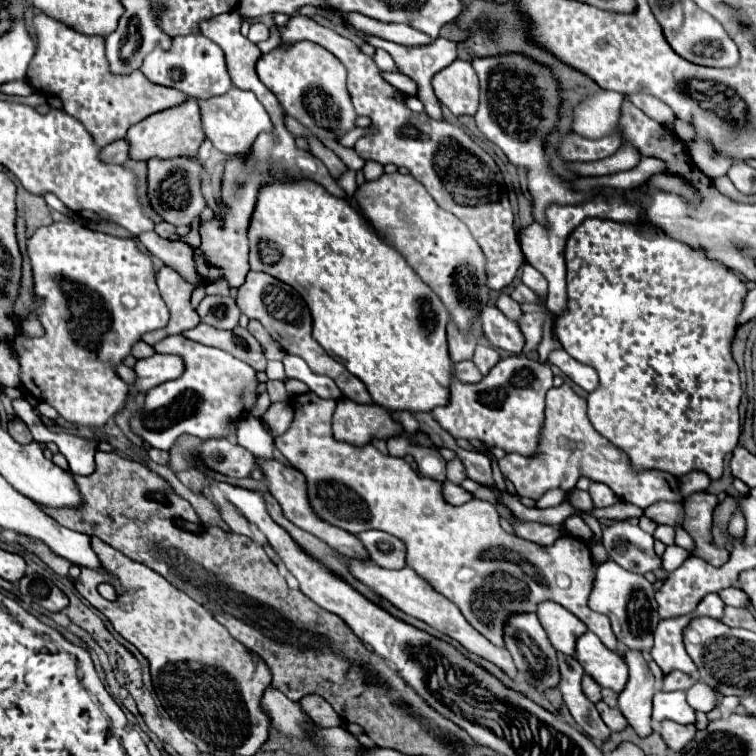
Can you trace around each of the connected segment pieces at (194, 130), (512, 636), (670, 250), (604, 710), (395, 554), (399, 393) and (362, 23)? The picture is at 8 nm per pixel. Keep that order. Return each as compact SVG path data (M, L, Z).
M195 99L185 101L179 107L167 109L163 113L155 113L137 125L133 125L125 141L129 141L129 159L133 161L149 161L153 157L157 159L173 159L173 157L197 157L197 149L203 143L205 133L201 127L201 115L199 105Z
M523 613L523 615L513 615L505 627L505 647L509 649L521 681L529 681L539 693L545 693L551 687L559 685L561 673L557 665L557 651L551 645L545 629L541 627L539 619L535 613Z
M585 219L567 239L565 247L565 265L567 265L567 309L555 321L555 337L561 347L575 357L577 361L591 365L599 373L599 387L587 397L587 415L593 427L609 439L615 447L623 449L631 461L631 469L641 473L645 469L667 471L675 477L681 477L689 471L703 471L711 479L719 479L723 475L723 459L729 451L735 449L741 435L741 419L739 419L739 403L741 403L741 377L737 363L731 357L731 341L735 337L735 319L741 311L743 297L747 295L745 285L739 281L735 273L723 267L717 261L707 259L701 251L667 237L665 233L647 227L647 225L631 225L631 223L615 223L607 219Z
M603 701L597 703L597 711L601 715L601 719L605 721L605 725L611 729L611 731L623 731L627 727L627 721L623 717L623 713L619 709L611 709L609 705L605 705Z
M363 531L357 539L369 553L369 559L383 569L403 569L405 567L405 545L385 533L385 531Z
M297 181L297 183L275 183L267 185L265 189L259 191L259 201L255 207L255 213L251 217L249 225L249 241L251 241L251 253L249 253L249 263L251 271L263 271L279 281L291 285L307 303L311 317L313 317L313 337L317 343L337 361L341 361L355 377L359 377L371 395L371 399L385 407L387 411L413 411L413 413L431 413L435 407L443 407L449 403L449 387L451 387L451 369L453 361L449 357L449 347L447 347L447 335L445 335L445 325L449 321L449 315L441 303L441 299L421 281L421 277L409 267L409 263L403 259L403 255L391 247L389 243L381 241L373 231L367 221L349 207L345 199L329 195L321 185L311 183L311 181Z
M343 13L341 15L349 25L353 25L355 29L361 29L363 33L371 33L371 35L377 35L381 39L387 39L387 41L393 41L393 43L399 43L399 45L407 45L407 47L413 47L413 45L427 45L431 43L431 39L413 29L411 25L401 25L401 23L383 23L383 21L373 21L361 13Z

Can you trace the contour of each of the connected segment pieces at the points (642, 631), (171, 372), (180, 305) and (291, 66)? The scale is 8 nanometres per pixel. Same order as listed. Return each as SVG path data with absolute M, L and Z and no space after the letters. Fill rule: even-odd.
M613 561L599 565L595 587L589 595L589 607L611 619L613 633L623 647L639 649L639 651L653 647L653 633L655 633L655 627L659 623L659 615L657 615L653 585L643 575L629 573Z
M155 353L149 359L139 359L133 367L135 371L135 383L133 387L139 393L147 393L149 389L177 379L183 373L183 359L175 355L159 355Z
M163 265L155 277L157 277L157 287L161 291L161 297L171 313L171 319L165 329L149 331L141 337L149 345L155 345L157 341L161 341L169 335L177 335L177 333L183 333L183 331L199 325L199 315L193 311L193 307L189 303L195 285L191 281L185 281L175 269L169 269L167 265Z
M299 41L293 47L277 47L259 57L257 73L275 93L283 111L311 129L319 139L337 139L355 127L357 115L345 87L345 67L337 57L333 57L333 53L321 49L321 45Z

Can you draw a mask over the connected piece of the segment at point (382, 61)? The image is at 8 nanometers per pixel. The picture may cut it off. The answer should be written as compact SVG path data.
M377 51L375 53L375 63L381 71L395 71L395 65L393 65L391 55L387 51Z

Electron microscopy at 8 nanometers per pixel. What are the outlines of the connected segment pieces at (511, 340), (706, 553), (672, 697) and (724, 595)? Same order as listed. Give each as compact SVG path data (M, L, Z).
M485 307L481 311L483 333L493 347L505 349L511 354L520 354L525 344L525 338L515 321L507 319L497 307Z
M693 493L685 501L685 531L695 541L695 547L689 555L701 557L713 567L725 565L729 559L729 551L725 547L713 545L713 509L717 505L717 497L711 493Z
M657 691L653 697L653 721L659 723L663 719L677 721L681 725L695 723L695 711L689 707L685 699L685 691L663 693Z
M729 587L729 589L721 589L721 593L717 593L725 605L731 605L731 607L745 607L749 597L745 595L745 591L741 589L735 589L735 587Z

